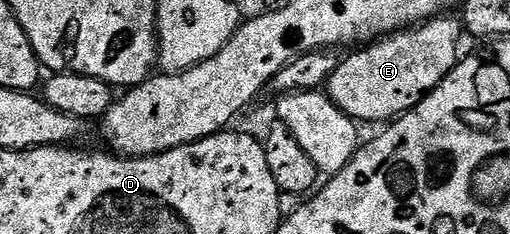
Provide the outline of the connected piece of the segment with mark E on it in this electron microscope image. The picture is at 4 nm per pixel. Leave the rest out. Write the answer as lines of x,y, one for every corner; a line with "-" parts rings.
448,18
429,19
391,37
381,38
363,49
353,50
356,52
341,58
334,73
330,73
327,95
338,109
342,109
342,113
361,124
384,125
417,107
420,100
456,68
461,54
461,20

